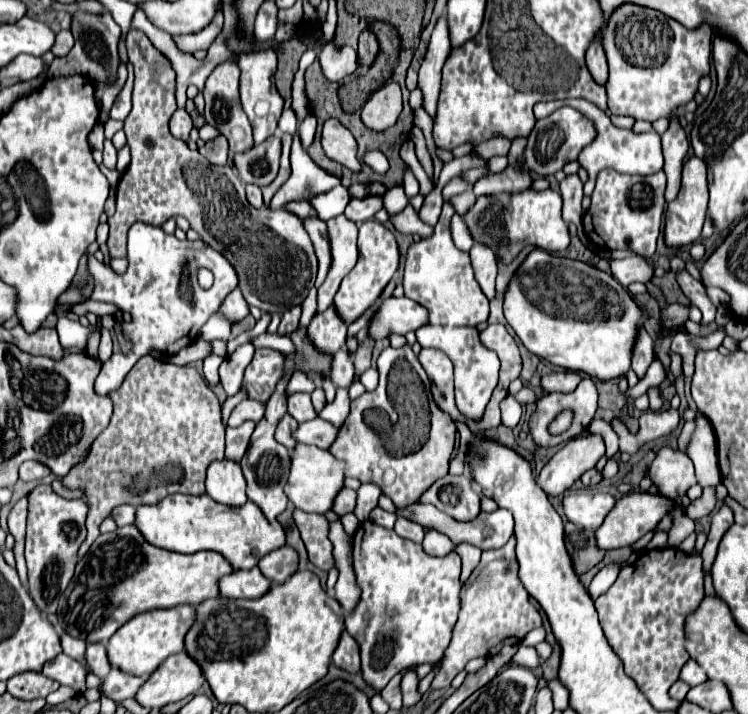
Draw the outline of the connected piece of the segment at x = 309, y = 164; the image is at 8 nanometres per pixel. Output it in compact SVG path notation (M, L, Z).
M294 133L290 153L291 173L288 181L276 191L270 201L272 209L280 209L290 201L308 201L312 197L324 195L334 189L340 179L320 169L304 151L300 143L300 135Z

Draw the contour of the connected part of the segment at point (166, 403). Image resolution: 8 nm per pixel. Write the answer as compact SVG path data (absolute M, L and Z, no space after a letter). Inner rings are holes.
M142 357L126 375L120 389L110 393L114 401L114 415L110 425L98 439L92 443L88 459L74 467L62 483L66 487L80 487L86 493L88 501L88 537L82 543L78 557L84 557L90 545L96 541L98 525L110 515L112 507L122 503L128 505L154 505L172 493L188 493L188 495L204 495L204 477L206 469L212 461L224 459L224 425L220 419L220 401L214 391L206 385L204 377L194 367L178 367L172 363L162 363L154 357Z

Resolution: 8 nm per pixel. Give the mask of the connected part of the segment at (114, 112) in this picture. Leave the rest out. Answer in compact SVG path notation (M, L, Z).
M127 63L128 77L124 84L124 89L120 91L120 95L116 97L112 109L110 109L110 119L126 119L126 115L130 113L130 107L132 107L132 90L134 83L134 68L133 65Z

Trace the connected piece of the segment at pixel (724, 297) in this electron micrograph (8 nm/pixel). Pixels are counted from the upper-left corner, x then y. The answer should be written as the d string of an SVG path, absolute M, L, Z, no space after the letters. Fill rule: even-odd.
M706 287L706 292L712 303L717 307L724 306L725 303L728 304L730 301L729 295L722 289Z

